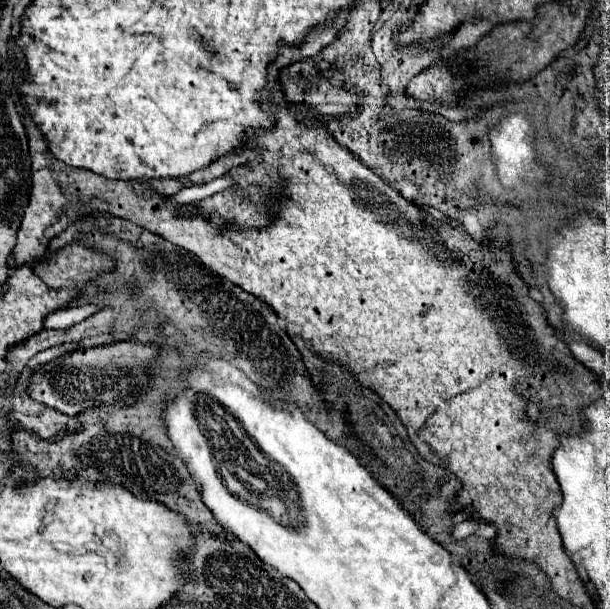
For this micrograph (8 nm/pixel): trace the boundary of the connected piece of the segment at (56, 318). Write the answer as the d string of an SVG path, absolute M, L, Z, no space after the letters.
M93 305L59 309L59 313L51 313L51 315L45 319L45 329L67 329L67 327L73 327L73 325L85 321L87 317L95 315L99 309L101 309L101 307L93 307Z

